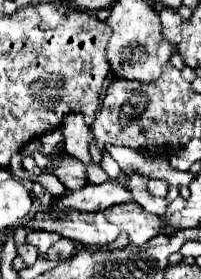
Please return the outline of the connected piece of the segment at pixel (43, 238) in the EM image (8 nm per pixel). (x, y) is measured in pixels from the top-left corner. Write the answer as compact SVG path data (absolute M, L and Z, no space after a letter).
M32 232L28 234L26 240L30 244L36 244L34 240L40 240L38 242L39 254L38 259L46 260L46 252L48 247L53 245L56 241L63 238L60 234L55 232Z

